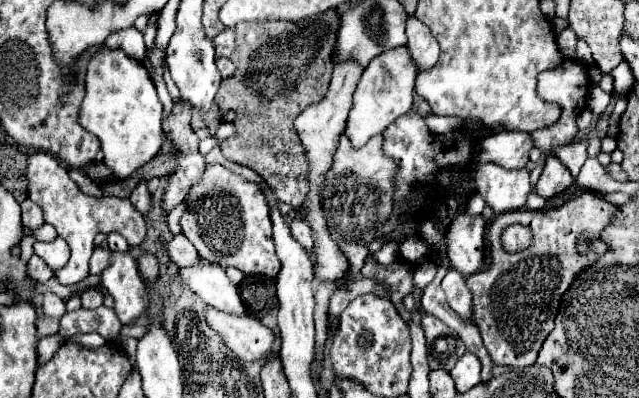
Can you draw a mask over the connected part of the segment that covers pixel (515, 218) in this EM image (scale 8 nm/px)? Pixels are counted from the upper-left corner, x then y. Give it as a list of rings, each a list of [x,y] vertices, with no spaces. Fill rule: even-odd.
[[[584,190],[558,208],[504,212],[486,226],[486,268],[466,276],[466,286],[472,292],[472,318],[494,364],[524,368],[536,362],[542,342],[554,330],[560,300],[570,290],[574,276],[590,268],[590,264],[606,252],[606,244],[598,242],[598,236],[606,224],[610,224],[614,212],[618,212],[618,206],[606,202],[592,190]],[[504,224],[528,224],[532,228],[534,240],[526,256],[508,256],[500,250],[498,238]],[[582,234],[596,240],[586,256],[578,256],[574,250],[576,238]]]

